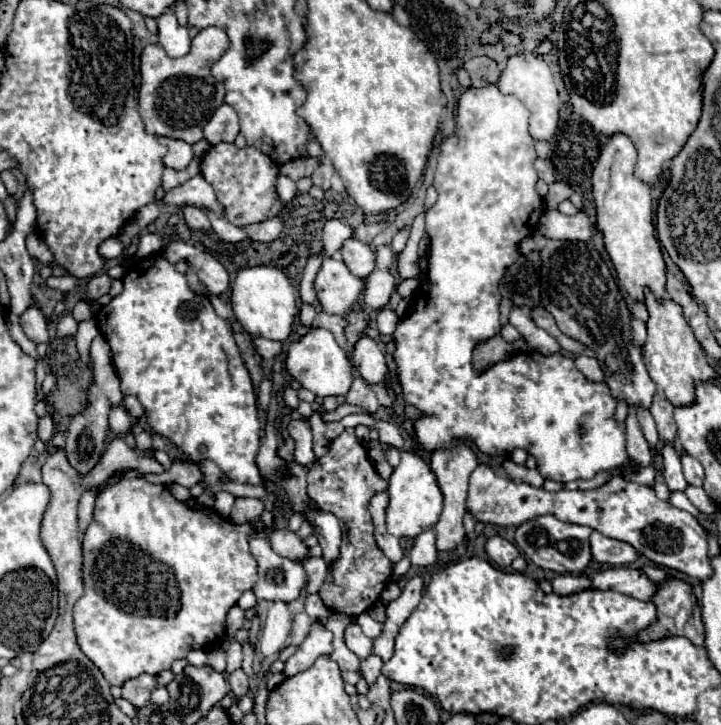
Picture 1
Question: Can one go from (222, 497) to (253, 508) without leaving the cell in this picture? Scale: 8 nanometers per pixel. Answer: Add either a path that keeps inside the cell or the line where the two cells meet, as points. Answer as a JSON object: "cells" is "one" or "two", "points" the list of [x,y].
{"cells":"two","points":[[229,518],[231,510],[233,509],[235,503],[235,498]]}

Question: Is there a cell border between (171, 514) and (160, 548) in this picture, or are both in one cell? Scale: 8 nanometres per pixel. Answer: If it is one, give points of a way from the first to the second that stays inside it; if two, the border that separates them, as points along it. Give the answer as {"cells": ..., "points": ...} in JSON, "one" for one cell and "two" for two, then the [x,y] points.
{"cells":"one","points":[[166,531]]}

